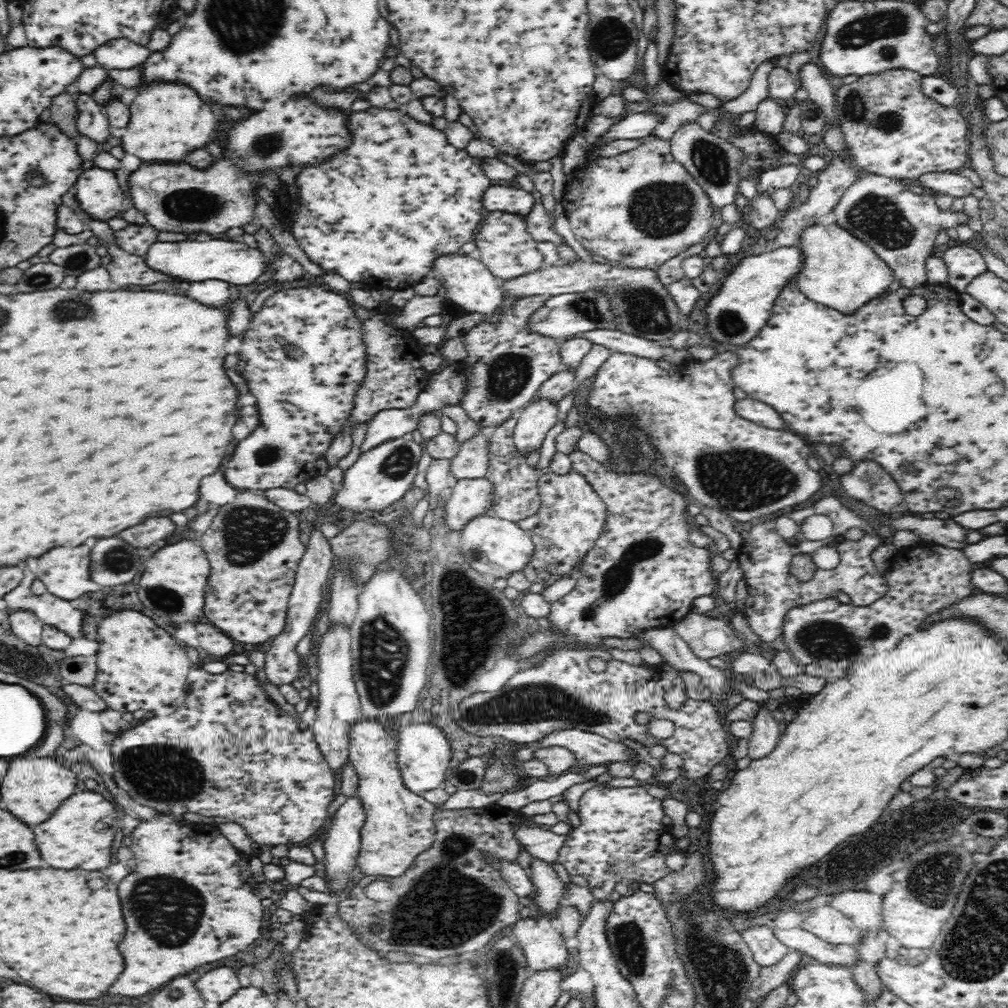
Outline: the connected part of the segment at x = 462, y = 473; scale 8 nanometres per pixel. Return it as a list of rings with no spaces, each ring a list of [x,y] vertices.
[[[478,432],[467,443],[459,446],[459,450],[450,464],[450,471],[453,472],[457,480],[487,476],[489,465],[487,436],[486,432]]]

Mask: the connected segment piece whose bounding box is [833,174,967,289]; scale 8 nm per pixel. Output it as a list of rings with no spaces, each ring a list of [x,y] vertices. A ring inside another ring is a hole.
[[[862,174],[844,191],[833,212],[838,225],[868,243],[884,259],[902,282],[901,286],[916,289],[928,282],[925,260],[935,252],[938,230],[967,223],[963,213],[942,211],[934,199],[932,195],[910,192],[909,187],[902,186],[896,179]]]

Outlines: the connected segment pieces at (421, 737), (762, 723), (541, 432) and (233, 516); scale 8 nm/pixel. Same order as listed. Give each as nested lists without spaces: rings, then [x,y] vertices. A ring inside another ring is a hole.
[[[428,720],[420,724],[406,722],[404,726],[400,726],[400,730],[394,733],[400,736],[397,762],[406,789],[421,796],[423,793],[442,788],[446,783],[446,769],[456,746],[452,745],[445,734],[442,734],[443,732]]]
[[[760,708],[759,715],[752,723],[753,731],[747,739],[747,756],[750,761],[767,758],[776,749],[781,738],[783,723],[776,723],[767,710]]]
[[[544,395],[536,396],[518,411],[514,443],[522,452],[540,448],[548,430],[558,422],[559,404]]]
[[[237,489],[234,498],[220,506],[216,516],[209,528],[202,534],[200,538],[200,547],[206,553],[210,574],[207,576],[205,589],[204,589],[204,604],[203,604],[203,616],[205,621],[210,622],[212,625],[217,626],[220,631],[231,637],[233,640],[240,644],[258,644],[272,640],[275,636],[282,633],[285,629],[287,620],[287,608],[292,589],[296,580],[296,571],[300,560],[305,554],[307,547],[300,541],[300,527],[299,520],[292,511],[280,508],[276,506],[272,501],[263,497],[263,493],[253,492],[250,490]]]

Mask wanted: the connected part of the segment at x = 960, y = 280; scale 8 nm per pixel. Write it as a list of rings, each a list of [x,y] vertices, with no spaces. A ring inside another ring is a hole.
[[[962,244],[954,245],[946,247],[940,255],[949,269],[948,286],[956,288],[961,293],[965,292],[970,280],[988,270],[985,260],[975,248]]]

